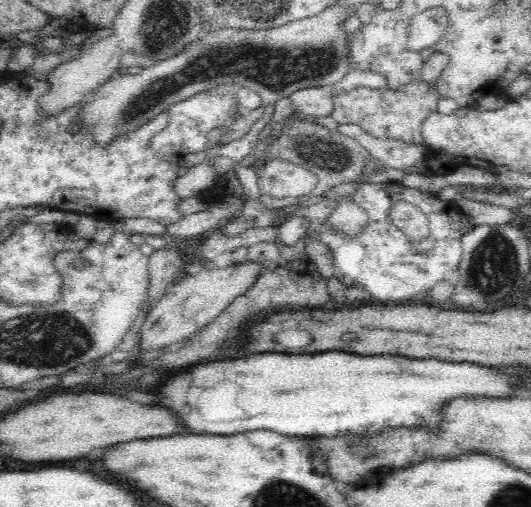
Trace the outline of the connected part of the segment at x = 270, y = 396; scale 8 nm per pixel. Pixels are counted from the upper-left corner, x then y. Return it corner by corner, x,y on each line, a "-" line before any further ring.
339,350
325,351
325,353
312,353
307,354
295,354
287,355
284,353
258,353
252,356
240,357
237,359
224,358
216,359
207,363
207,365
194,364
193,369
185,371
185,373
177,373
177,375
171,375
159,389
157,389
157,397
161,397
159,405
171,409
183,423
189,431
205,431
205,433
213,433
213,435
233,435
245,433
245,431
257,431
257,429
271,429
271,431
277,431
278,434
284,436
311,436
322,435
323,437
335,437
337,435
351,435
351,433
357,433
357,435
373,435
373,433
379,433
385,425
387,427
437,427
437,423
441,421
441,407
445,403
449,403
451,399
455,397
513,397
515,395
515,383
513,383
513,377
503,373
503,371
497,371
493,367
481,367
481,365
475,365
475,363
445,363
445,361
439,361
439,359
409,359
409,357
401,357
401,355
353,355
353,353
343,353

